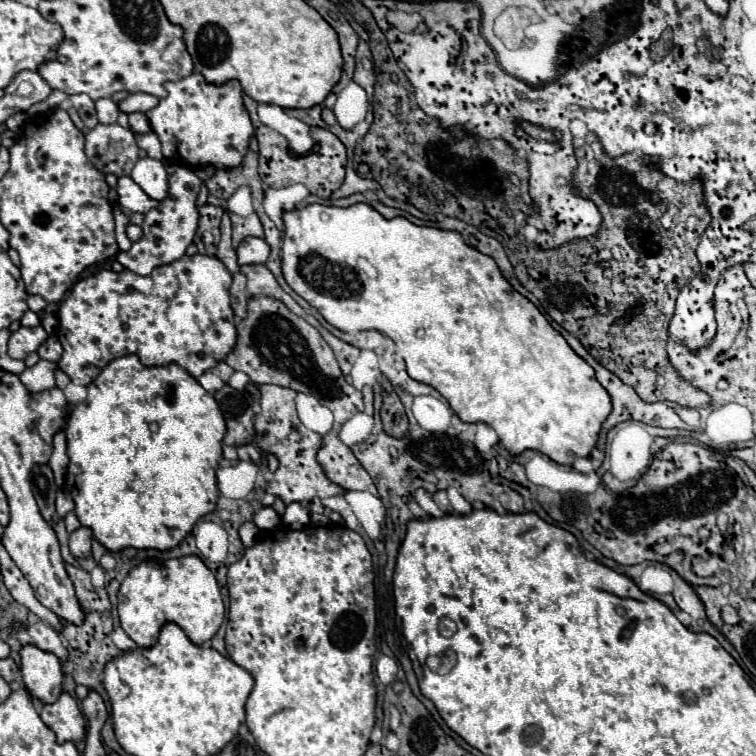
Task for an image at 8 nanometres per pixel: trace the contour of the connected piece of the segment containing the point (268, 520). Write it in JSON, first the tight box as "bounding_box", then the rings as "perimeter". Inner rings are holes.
{"bounding_box":[254,506,278,530],"perimeter":[[[264,506],[256,512],[254,516],[254,524],[260,528],[260,530],[272,530],[278,526],[278,514],[272,506]]]}

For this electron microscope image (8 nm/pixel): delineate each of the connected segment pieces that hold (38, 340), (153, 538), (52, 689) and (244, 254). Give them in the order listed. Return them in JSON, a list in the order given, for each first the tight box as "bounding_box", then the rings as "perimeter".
[{"bounding_box":[8,326,48,360],"perimeter":[[[42,326],[36,328],[20,328],[16,332],[12,332],[10,342],[8,342],[8,356],[16,358],[16,360],[24,360],[30,352],[36,352],[38,346],[48,338],[48,334],[44,332]]]},{"bounding_box":[66,356,226,552],"perimeter":[[[122,356],[112,360],[96,380],[88,384],[88,398],[72,408],[72,414],[68,418],[66,426],[66,440],[68,440],[68,476],[66,476],[66,488],[70,496],[76,502],[76,516],[82,526],[92,528],[94,536],[100,540],[102,546],[106,546],[110,552],[118,552],[122,548],[156,548],[156,550],[170,550],[178,546],[186,534],[190,534],[192,526],[198,518],[210,514],[216,508],[218,502],[218,488],[216,488],[216,468],[222,458],[222,438],[226,434],[226,424],[222,418],[222,412],[212,398],[210,392],[206,392],[196,378],[192,378],[184,368],[178,364],[166,364],[166,366],[142,366],[138,356]]]},{"bounding_box":[20,644,62,704],"perimeter":[[[34,644],[20,650],[20,672],[28,694],[42,704],[52,704],[62,694],[62,666],[54,654],[48,654]]]},{"bounding_box":[238,238,270,264],"perimeter":[[[246,238],[238,246],[238,264],[264,264],[270,254],[270,246],[262,238]]]}]

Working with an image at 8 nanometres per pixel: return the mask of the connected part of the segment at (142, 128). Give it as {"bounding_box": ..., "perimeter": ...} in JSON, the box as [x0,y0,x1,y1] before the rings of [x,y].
{"bounding_box":[128,112,150,134],"perimeter":[[[140,112],[130,114],[130,116],[128,116],[128,122],[130,122],[130,130],[132,130],[134,134],[146,134],[146,132],[150,132],[150,122],[148,122],[146,116],[140,114]]]}

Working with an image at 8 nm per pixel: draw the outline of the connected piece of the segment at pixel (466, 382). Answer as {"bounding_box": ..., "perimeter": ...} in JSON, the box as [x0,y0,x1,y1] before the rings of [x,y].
{"bounding_box":[282,204,612,466],"perimeter":[[[310,204],[302,210],[290,210],[284,214],[284,236],[282,236],[282,274],[288,286],[302,296],[312,308],[316,308],[328,324],[342,332],[364,332],[364,330],[378,330],[384,336],[392,338],[394,344],[398,346],[406,370],[410,378],[424,382],[432,388],[436,388],[452,406],[456,416],[462,422],[484,422],[494,428],[498,434],[500,442],[506,446],[506,450],[512,456],[522,454],[524,450],[538,450],[546,454],[550,460],[556,464],[570,466],[574,458],[588,456],[598,440],[602,422],[608,418],[612,410],[612,402],[608,398],[608,392],[598,384],[594,378],[594,370],[566,344],[566,340],[548,324],[548,320],[540,314],[540,310],[522,294],[518,294],[506,278],[500,274],[496,262],[478,252],[476,248],[468,246],[458,232],[452,230],[440,230],[440,228],[430,228],[430,226],[416,226],[404,216],[396,216],[392,220],[384,218],[378,214],[370,204],[352,204],[348,208],[338,208],[338,206],[326,206],[326,204]]]}

